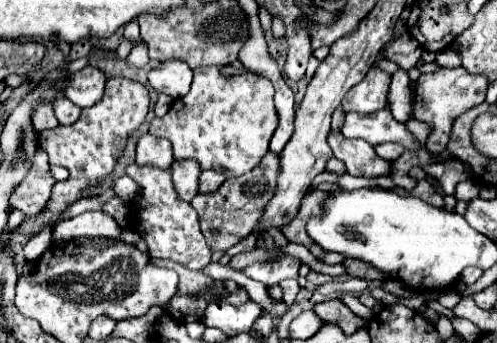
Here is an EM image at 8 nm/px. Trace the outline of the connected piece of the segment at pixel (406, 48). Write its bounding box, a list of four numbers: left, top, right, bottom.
[385,33,423,71]

